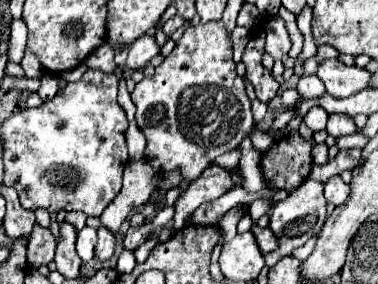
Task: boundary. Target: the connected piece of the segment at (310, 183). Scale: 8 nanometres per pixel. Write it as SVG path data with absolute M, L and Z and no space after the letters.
M305 179L303 185L299 185L287 199L273 205L269 227L275 233L275 237L279 239L279 249L265 255L267 267L273 267L281 257L291 255L293 249L301 247L305 241L309 241L313 235L317 235L321 231L323 221L327 217L325 205L327 205L327 201L323 197L323 183L319 183L315 179Z

